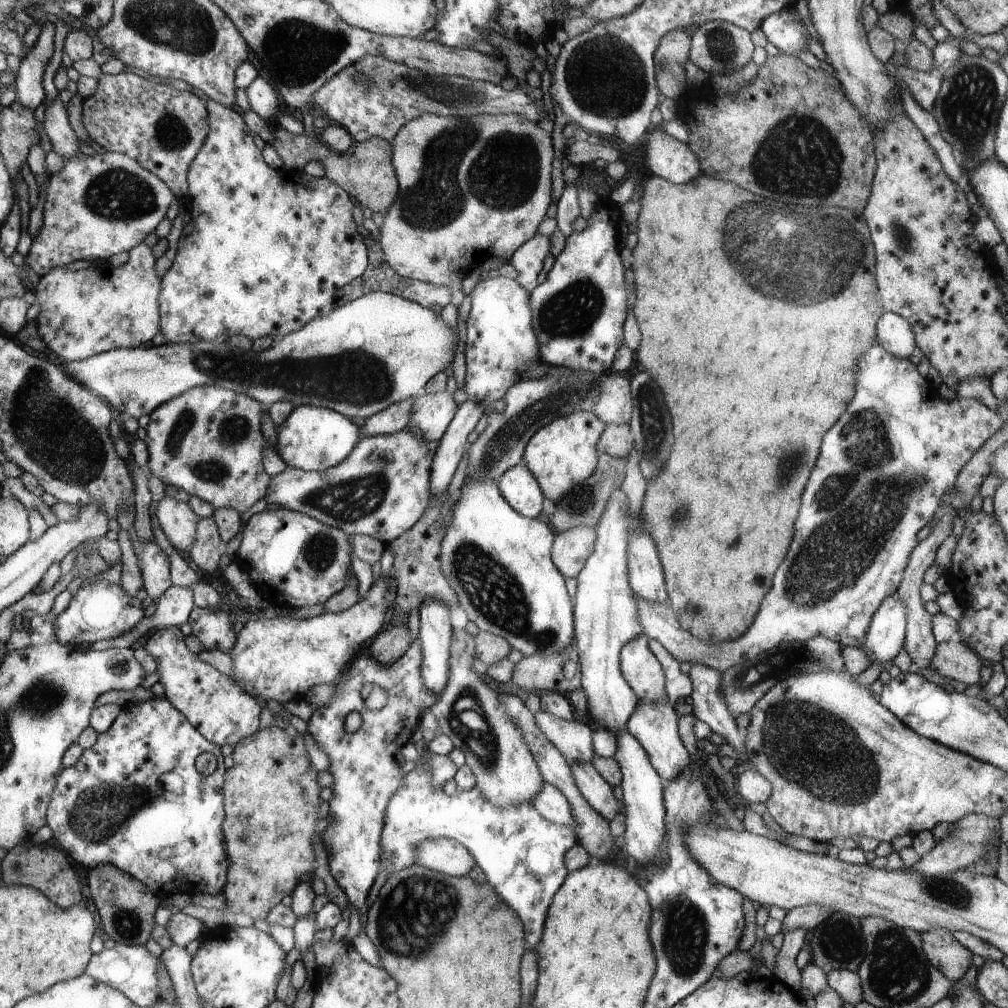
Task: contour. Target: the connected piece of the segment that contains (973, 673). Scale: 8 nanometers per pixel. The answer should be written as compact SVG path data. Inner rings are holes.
M956 637L949 642L937 644L935 656L931 659L931 669L944 678L962 682L967 687L978 686L982 692L984 684L980 677L981 659L970 646L965 646Z

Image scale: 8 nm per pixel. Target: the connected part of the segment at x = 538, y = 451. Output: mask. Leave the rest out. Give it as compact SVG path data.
M574 410L542 426L525 447L526 467L537 478L544 496L559 502L580 482L588 480L598 470L600 452L598 442L605 433L607 424L593 412Z

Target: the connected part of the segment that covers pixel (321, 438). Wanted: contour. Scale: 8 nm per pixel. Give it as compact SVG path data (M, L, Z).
M309 405L296 407L276 431L277 454L288 467L302 471L325 472L344 463L362 438L361 429L350 418L332 409Z

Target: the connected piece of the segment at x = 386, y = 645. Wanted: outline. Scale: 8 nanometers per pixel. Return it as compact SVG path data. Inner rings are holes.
M398 624L394 627L382 630L373 639L367 650L376 662L383 666L394 665L412 645L409 628L406 624Z

